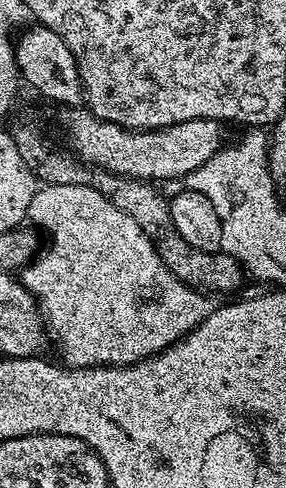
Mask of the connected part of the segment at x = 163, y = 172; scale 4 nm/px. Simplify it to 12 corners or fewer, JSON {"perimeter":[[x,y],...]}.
{"perimeter":[[65,111],[68,150],[127,179],[184,180],[226,142],[216,119],[158,131]]}

